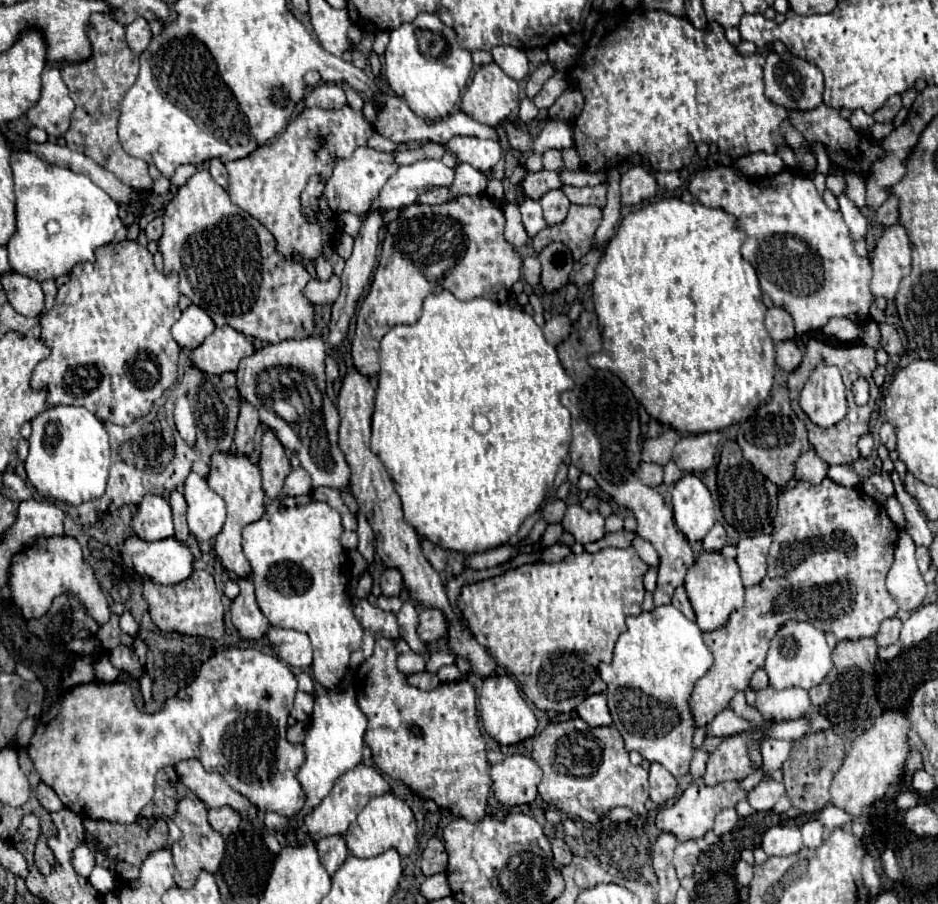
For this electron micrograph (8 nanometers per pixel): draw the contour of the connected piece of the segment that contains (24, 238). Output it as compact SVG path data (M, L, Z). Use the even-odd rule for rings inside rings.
M27 149L11 153L11 167L15 177L17 197L17 233L9 239L11 269L35 281L59 279L71 273L77 263L93 263L95 249L111 243L117 229L123 225L117 215L117 201L113 201L89 177L67 167L51 165ZM57 221L59 231L49 233L47 223Z

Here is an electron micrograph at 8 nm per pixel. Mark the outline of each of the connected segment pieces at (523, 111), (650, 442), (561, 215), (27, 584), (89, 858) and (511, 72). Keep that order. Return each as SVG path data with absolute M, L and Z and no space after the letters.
M525 97L525 99L519 103L519 120L531 121L531 119L535 119L535 117L537 117L537 113L539 113L539 109L535 107L535 103L533 103L531 99L527 99L527 97Z
M667 429L663 435L659 435L655 439L647 439L643 443L643 455L645 455L645 459L649 459L653 463L655 463L655 459L659 459L659 465L667 465L671 461L677 441L679 441L679 433L673 429Z
M553 189L549 193L545 193L541 199L539 199L541 207L543 207L543 213L545 213L545 219L549 225L555 225L555 223L563 223L563 219L567 217L569 213L569 199L567 195L561 191L561 189Z
M51 537L35 543L35 547L13 557L9 589L19 607L23 607L25 619L37 619L45 615L53 599L61 593L69 593L85 605L90 615L99 625L107 623L111 617L109 605L103 594L91 565L83 559L81 547L73 537Z
M83 843L83 845L79 845L79 847L73 849L71 863L73 863L73 869L75 869L81 877L89 877L89 873L91 873L93 867L95 867L95 855L93 855L91 849Z
M497 45L491 49L493 61L515 81L521 81L529 71L529 59L527 53L521 49L515 49L511 45Z

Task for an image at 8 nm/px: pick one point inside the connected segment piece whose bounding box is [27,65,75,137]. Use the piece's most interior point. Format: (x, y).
(52, 112)

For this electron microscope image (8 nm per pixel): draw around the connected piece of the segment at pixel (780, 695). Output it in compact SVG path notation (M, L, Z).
M771 685L757 691L757 701L755 701L757 711L763 715L767 721L795 721L803 717L811 709L811 699L805 689L791 687L777 691Z

